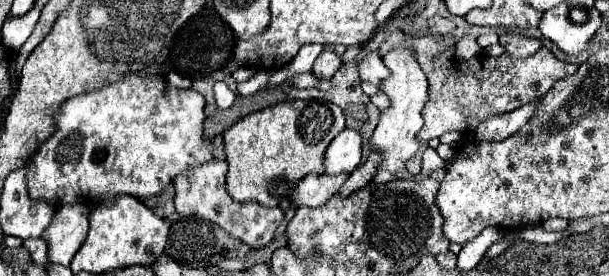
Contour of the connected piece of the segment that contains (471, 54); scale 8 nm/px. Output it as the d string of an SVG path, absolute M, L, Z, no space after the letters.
M464 36L464 38L458 40L455 52L457 60L470 60L470 58L477 58L481 54L482 48L478 46L474 36Z

